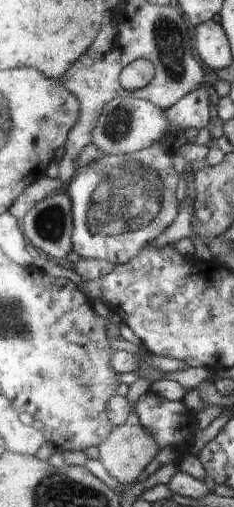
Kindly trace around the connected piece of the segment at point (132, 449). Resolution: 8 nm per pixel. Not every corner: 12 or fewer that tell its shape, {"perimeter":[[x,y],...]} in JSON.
{"perimeter":[[134,411],[97,446],[108,473],[138,480],[160,451]]}

